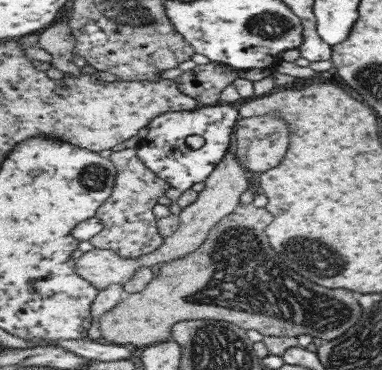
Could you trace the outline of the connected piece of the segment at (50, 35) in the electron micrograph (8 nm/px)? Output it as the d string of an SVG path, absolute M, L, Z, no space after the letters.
M53 22L38 33L38 47L51 55L54 69L64 73L66 77L78 77L82 72L72 63L75 49L75 39L70 35L70 25L67 22Z

